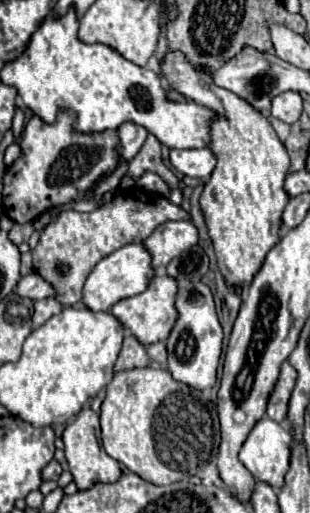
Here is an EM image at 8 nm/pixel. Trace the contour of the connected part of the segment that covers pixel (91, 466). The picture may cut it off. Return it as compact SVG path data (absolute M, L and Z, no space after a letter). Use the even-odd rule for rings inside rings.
M86 408L76 416L76 420L72 424L68 424L68 428L62 434L62 440L64 440L64 446L66 446L64 448L66 460L68 460L68 466L70 466L70 472L74 476L74 482L76 482L78 490L90 490L90 486L94 486L98 482L118 482L118 478L122 476L120 462L110 458L100 448L98 432L100 432L98 414L92 412L90 408Z

